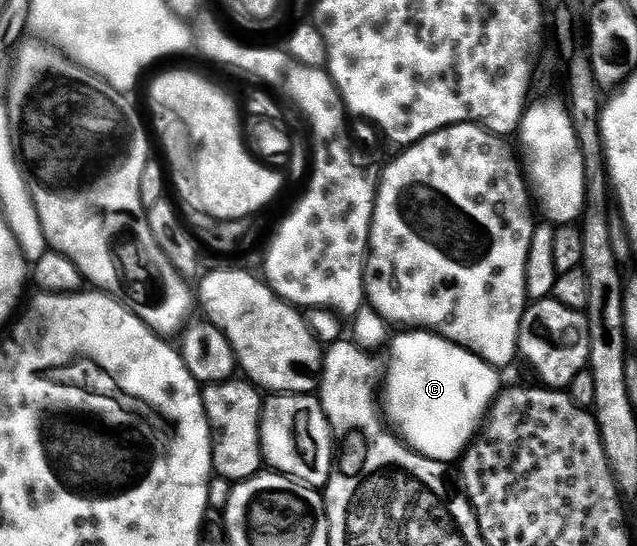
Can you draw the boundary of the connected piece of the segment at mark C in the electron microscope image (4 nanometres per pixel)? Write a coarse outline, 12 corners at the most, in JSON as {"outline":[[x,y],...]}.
{"outline":[[428,330],[395,334],[385,417],[453,463],[499,396],[499,371]]}

